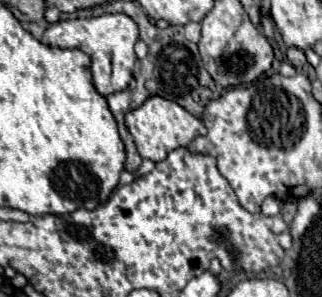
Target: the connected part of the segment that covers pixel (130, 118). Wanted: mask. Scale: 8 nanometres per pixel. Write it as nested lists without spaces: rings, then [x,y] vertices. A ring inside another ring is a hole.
[[[151,96],[139,108],[129,110],[125,114],[125,126],[127,126],[129,134],[133,136],[135,146],[139,150],[141,158],[149,158],[153,162],[165,160],[171,150],[177,150],[181,146],[187,146],[195,136],[207,134],[203,122],[197,116],[189,114],[177,102],[167,100],[167,98],[161,98],[161,96]]]

